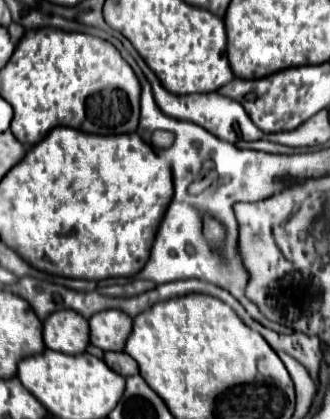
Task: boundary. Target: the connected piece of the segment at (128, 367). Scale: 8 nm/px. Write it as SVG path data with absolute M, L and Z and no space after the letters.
M107 351L105 357L103 357L103 361L105 361L115 373L119 373L119 375L123 375L123 377L133 375L133 373L139 373L137 363L135 363L127 353L123 353L123 351L121 351L121 353Z

